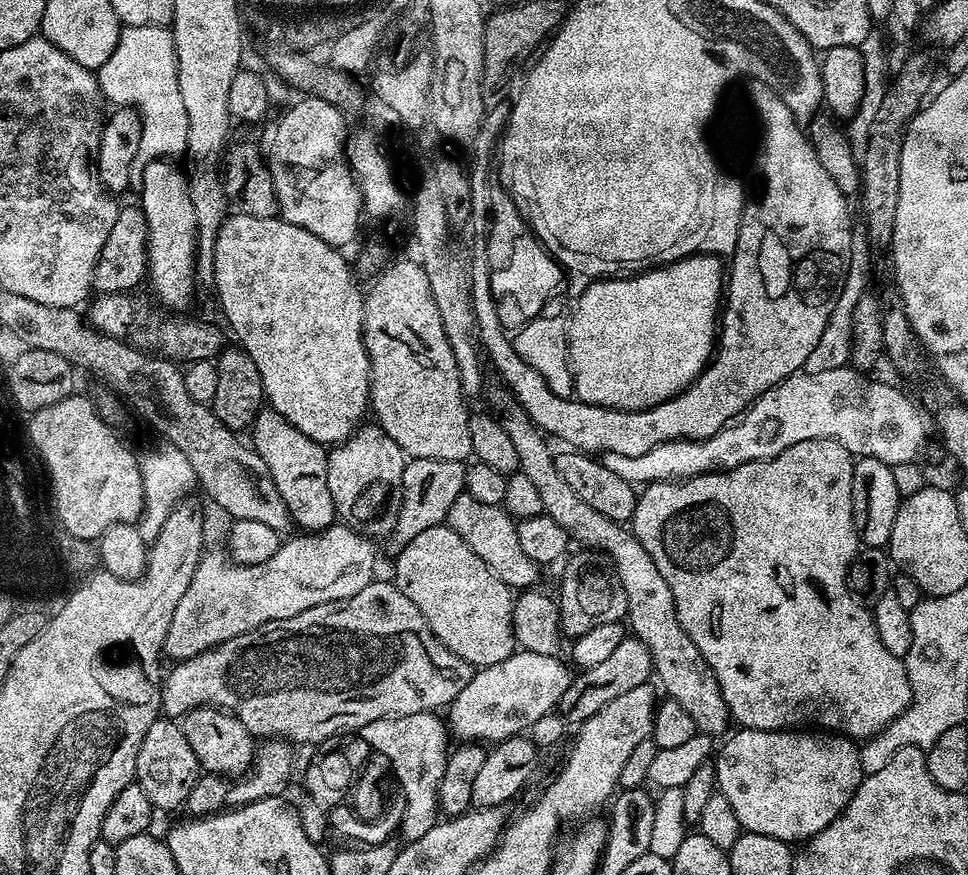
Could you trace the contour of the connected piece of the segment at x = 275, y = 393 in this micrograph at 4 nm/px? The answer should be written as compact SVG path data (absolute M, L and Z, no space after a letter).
M236 212L236 213L235 213L235 214L232 214L232 215L229 215L229 217L228 217L228 219L227 219L227 220L225 220L225 221L224 221L224 225L223 225L223 226L222 226L222 227L221 227L221 228L220 228L220 229L219 229L219 230L218 230L218 238L217 238L217 239L216 239L216 245L215 245L215 246L214 246L214 266L213 266L213 267L212 267L212 279L211 279L211 281L212 281L212 282L213 282L213 283L214 283L214 285L215 285L215 284L216 284L216 296L217 296L217 298L218 298L218 299L220 299L220 308L221 308L221 310L222 310L222 311L224 311L224 316L225 316L225 318L226 318L226 319L228 319L228 324L229 324L229 325L228 325L228 324L227 324L227 327L228 327L228 328L229 328L229 329L230 329L230 332L231 332L231 328L230 328L230 327L232 327L232 332L233 332L233 334L234 334L234 335L236 335L236 336L237 336L237 338L238 338L238 339L240 339L240 340L237 340L237 341L238 341L238 344L239 344L239 347L241 347L241 348L243 348L243 350L244 350L244 352L245 352L245 353L246 353L246 354L250 354L250 358L254 358L254 366L258 366L258 374L262 374L262 386L263 386L263 387L264 387L264 398L265 398L265 401L267 401L267 403L268 403L268 404L269 404L269 405L270 405L270 407L272 407L272 408L273 408L273 410L274 410L274 411L276 411L276 412L277 412L277 413L278 413L278 414L282 414L282 418L286 418L286 422L290 422L290 423L291 423L291 424L293 424L293 426L295 426L295 427L296 427L296 428L297 428L297 429L298 429L298 430L302 430L302 434L306 434L306 438L310 438L310 439L311 439L311 440L313 440L313 441L314 441L314 442L318 442L318 443L319 443L319 444L322 444L322 445L325 445L325 446L335 446L335 445L337 445L337 444L340 444L340 443L341 443L341 442L342 442L342 441L344 441L344 440L346 440L346 439L348 439L348 437L349 437L349 436L351 436L351 435L352 435L352 433L353 433L353 432L355 432L355 431L356 431L356 429L357 429L357 428L359 428L359 427L361 427L361 424L362 424L362 421L363 421L363 420L364 420L364 419L365 419L365 417L364 417L364 418L363 418L363 416L364 416L364 415L365 415L365 416L366 416L366 417L367 417L367 416L368 416L368 415L369 415L369 412L370 412L370 397L371 397L371 395L372 395L372 371L371 371L371 370L370 370L370 358L369 358L369 357L368 357L368 351L367 351L367 350L366 350L366 346L365 346L365 345L364 345L364 298L365 298L365 293L364 293L364 292L363 292L363 291L362 291L362 288L361 288L361 292L360 292L360 288L359 288L359 286L358 286L358 285L356 285L356 276L357 276L357 273L356 273L356 272L355 272L355 271L354 271L354 268L353 268L353 272L354 272L354 273L352 273L352 268L351 268L351 266L350 266L350 265L348 265L348 264L347 264L347 262L346 262L346 261L344 261L344 255L345 255L345 253L344 253L344 252L343 252L343 251L341 251L341 249L338 249L338 248L336 248L336 247L335 247L335 246L333 246L333 245L332 245L332 244L327 244L327 243L326 243L326 242L322 242L322 238L318 238L318 234L310 234L310 230L302 230L302 226L294 226L294 225L293 225L293 224L291 224L291 223L290 223L290 222L286 222L286 221L285 221L285 220L282 220L282 219L280 219L280 217L279 217L279 215L274 215L274 216L251 216L251 215L250 215L250 214L246 214L246 213L245 213L245 212Z

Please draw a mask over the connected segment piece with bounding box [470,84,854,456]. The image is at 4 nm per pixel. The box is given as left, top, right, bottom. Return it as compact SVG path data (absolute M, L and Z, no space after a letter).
M756 84L755 87L760 117L763 119L763 131L758 141L761 153L754 169L756 189L752 192L752 200L750 196L744 205L740 229L736 235L736 249L730 257L732 268L730 264L730 271L726 276L726 303L722 308L722 323L718 328L718 343L708 367L689 388L684 388L677 396L671 396L669 400L663 400L653 408L627 412L621 408L603 408L554 394L554 390L550 390L550 386L540 379L538 370L532 369L526 362L522 362L522 358L518 358L518 350L514 350L512 345L512 336L502 326L502 322L498 322L498 310L492 301L488 273L488 233L481 230L473 234L470 279L479 347L486 353L487 363L496 367L504 387L512 392L523 410L531 413L532 419L538 422L540 431L552 438L557 436L564 443L561 445L589 454L617 452L633 456L646 454L662 442L704 440L732 423L766 390L801 371L806 358L813 353L814 346L834 311L843 283L846 282L854 216L848 213L849 197L838 190L834 178L830 178L830 174L822 170L822 162L818 162L812 141L805 129L804 132L800 129L803 127L790 106L786 106L786 102L782 102L782 98L770 86Z

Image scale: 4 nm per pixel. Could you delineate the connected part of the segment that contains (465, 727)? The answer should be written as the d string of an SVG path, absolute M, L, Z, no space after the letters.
M517 650L503 662L473 671L462 694L446 709L446 724L451 735L455 739L457 736L460 742L499 742L527 733L542 714L559 705L562 694L572 685L573 669L560 659L559 655Z

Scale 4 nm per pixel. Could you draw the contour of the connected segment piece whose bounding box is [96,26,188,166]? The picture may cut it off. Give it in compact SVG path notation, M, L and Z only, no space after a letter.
M134 26L125 27L118 38L118 46L114 46L114 54L106 58L106 62L96 72L96 81L105 101L116 106L131 106L140 114L144 121L142 142L138 146L137 165L149 164L151 160L161 159L162 154L168 154L171 148L181 147L182 134L187 133L188 119L186 106L182 106L182 94L178 90L178 74L176 73L176 47L171 31L167 27Z

